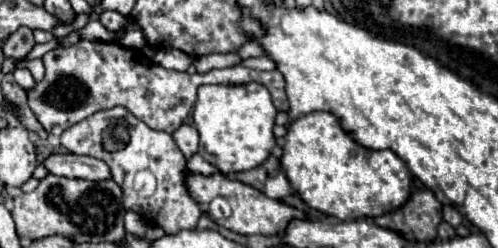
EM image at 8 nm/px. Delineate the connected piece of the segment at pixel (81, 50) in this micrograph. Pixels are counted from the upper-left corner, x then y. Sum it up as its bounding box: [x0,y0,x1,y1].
[28,40,288,136]

